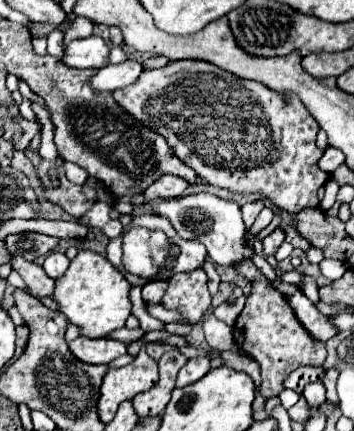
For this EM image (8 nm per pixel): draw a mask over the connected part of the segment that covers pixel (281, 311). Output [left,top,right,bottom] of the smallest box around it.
[234,260,326,398]

